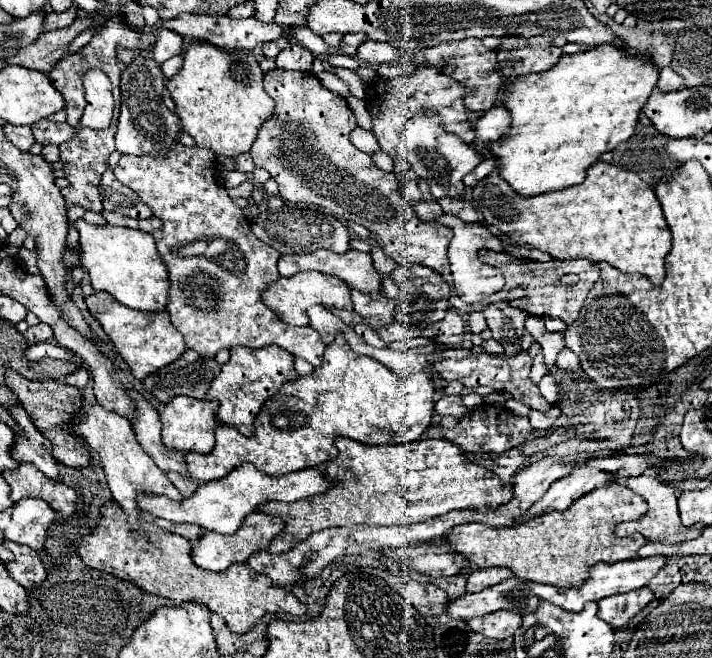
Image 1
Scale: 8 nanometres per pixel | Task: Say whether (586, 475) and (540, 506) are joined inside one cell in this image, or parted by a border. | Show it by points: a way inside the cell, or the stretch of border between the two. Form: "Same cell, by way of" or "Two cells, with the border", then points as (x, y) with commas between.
Same cell, by way of (548, 500)

